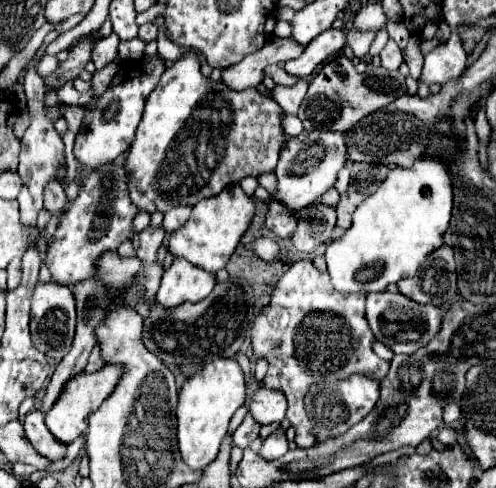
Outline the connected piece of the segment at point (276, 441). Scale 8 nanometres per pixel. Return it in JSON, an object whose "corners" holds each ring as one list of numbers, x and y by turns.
{"corners":[[278,428,276,432,272,432,272,434,264,440,264,444,262,444,262,448,260,448,258,454,260,454,262,458,280,458,286,450,288,450,286,432,284,432,282,428]]}

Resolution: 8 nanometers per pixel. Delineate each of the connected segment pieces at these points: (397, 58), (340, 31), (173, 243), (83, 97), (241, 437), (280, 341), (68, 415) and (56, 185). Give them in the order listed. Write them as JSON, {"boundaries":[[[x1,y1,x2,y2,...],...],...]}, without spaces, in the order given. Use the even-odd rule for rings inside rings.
{"boundaries":[[[390,38,390,40,388,40,388,44,382,48,380,58,382,58,382,66,384,66,384,68,388,68,388,70,398,70,398,66,404,62,402,52,400,52,398,44,396,44,392,38]],[[330,28,324,34,316,36,304,50,300,58,286,62,286,72,292,76,306,78,310,76,324,60,328,60,334,52,340,52,346,46,348,32,344,28]],[[240,184,226,186,218,196,206,198,204,202,198,202,192,208,190,220,178,228,176,232,170,234,168,238,168,248,174,258,186,258,188,262,208,270,208,272,218,272,224,268,234,254,236,246,240,244,240,238,246,234,246,230,252,224,256,212,254,200,240,188]],[[72,80,66,82,66,86,58,86,56,94,58,94,58,100,64,106,70,106,70,104,88,104,90,98,92,98,92,90,88,94,80,94,78,90,74,90,74,82]],[[246,416,234,432,234,444,240,446,242,450,248,448,248,444,260,436,260,428,262,428,260,422,256,422,252,416]],[[300,260,300,262,294,262,288,268,288,272,278,280,278,284,272,290,270,304,266,304,254,320,254,326,252,326,254,356,256,358,264,356,270,362,268,372,264,376,264,386,282,390,286,394,288,398,286,418,296,428,296,444,302,448,308,448,316,442,312,432,312,422,304,422,304,396,310,384,318,384,322,378,348,378,352,374,364,374,380,382,384,374,388,372,390,364,378,358,372,350,374,334,364,314,364,302,366,302,366,294,336,292,326,272,320,272,310,260]],[[106,364,96,372,82,370,80,374,76,374,76,378,72,378,72,382,68,382,68,386,64,386,64,390,60,392,56,406,52,406,52,410,48,410,46,414,46,426,54,434,54,438,64,444,70,444,80,434,84,434,88,430,88,416,112,394,112,388,116,388,116,382,120,382,122,372,124,372,124,366]],[[50,182,46,186,46,192,44,192,44,208,52,214,52,216,62,216,64,214,64,208,66,208,66,192,62,188,60,182]]]}

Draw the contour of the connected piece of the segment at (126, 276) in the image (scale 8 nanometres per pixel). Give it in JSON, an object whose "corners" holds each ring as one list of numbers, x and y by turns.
{"corners":[[106,252,98,260,96,276,114,288,124,288,141,268,142,262,138,258,120,258,118,252]]}

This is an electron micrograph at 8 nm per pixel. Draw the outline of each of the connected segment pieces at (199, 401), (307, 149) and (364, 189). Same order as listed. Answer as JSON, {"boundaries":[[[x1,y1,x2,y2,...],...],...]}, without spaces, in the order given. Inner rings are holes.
{"boundaries":[[[218,358,210,364,204,364,200,372,196,372,184,382,176,410,178,450,182,454,182,460,192,470,204,470,210,462,216,460,220,442,228,432,230,418,244,404,244,398,246,398,244,374,234,358]],[[312,130,302,132,300,136,290,138,286,142,280,162,276,166,278,176,278,194,276,198,284,202,290,210,302,210,314,202,318,202,318,196,326,194,336,184,338,172,346,166,348,160,348,148,344,142,346,132,332,132,332,130]],[[354,162,350,166,350,186,346,194,340,196,340,202,336,206,340,228,352,226,350,222,354,210,362,200,366,200,372,192,376,192,376,188,388,176,388,170,390,168,384,164,366,164,366,162]]]}

